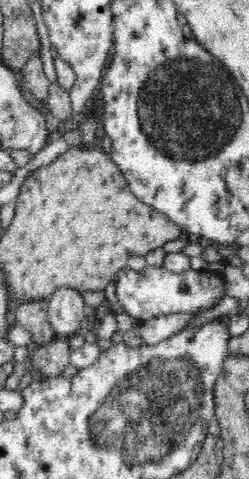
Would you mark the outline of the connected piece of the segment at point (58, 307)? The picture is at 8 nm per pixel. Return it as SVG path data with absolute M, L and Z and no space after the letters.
M63 286L55 290L47 304L48 320L56 336L73 335L84 328L86 304L75 288Z

